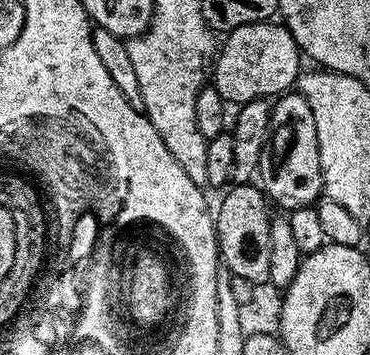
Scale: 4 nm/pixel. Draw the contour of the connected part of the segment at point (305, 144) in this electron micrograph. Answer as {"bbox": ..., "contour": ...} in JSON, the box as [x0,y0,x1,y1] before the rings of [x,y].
{"bbox":[258,93,323,213],"contour":[[[285,93],[272,103],[268,145],[264,149],[264,160],[260,162],[258,183],[265,196],[275,206],[277,203],[284,213],[313,206],[323,196],[318,129],[314,126],[314,113],[310,113],[310,105],[304,95]]]}

